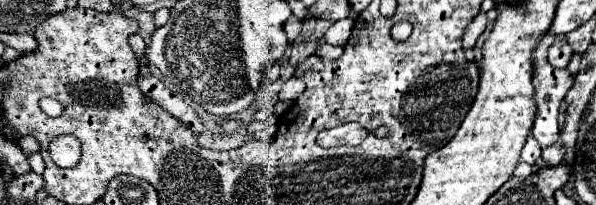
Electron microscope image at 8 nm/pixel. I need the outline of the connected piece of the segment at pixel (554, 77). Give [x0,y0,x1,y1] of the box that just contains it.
[533,35,573,147]

